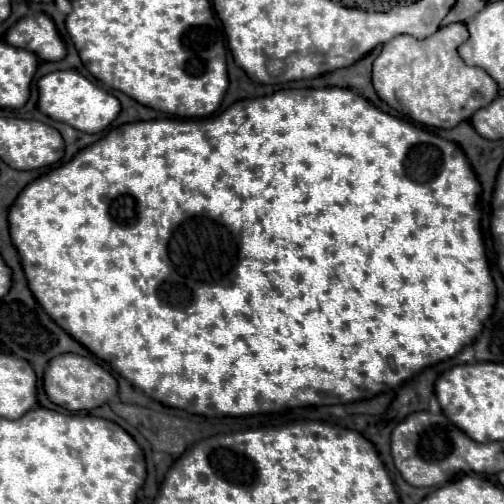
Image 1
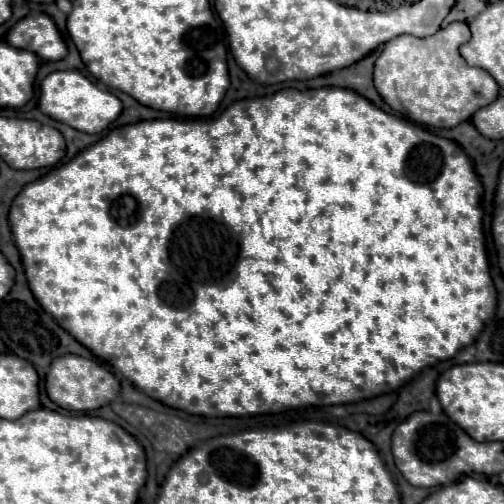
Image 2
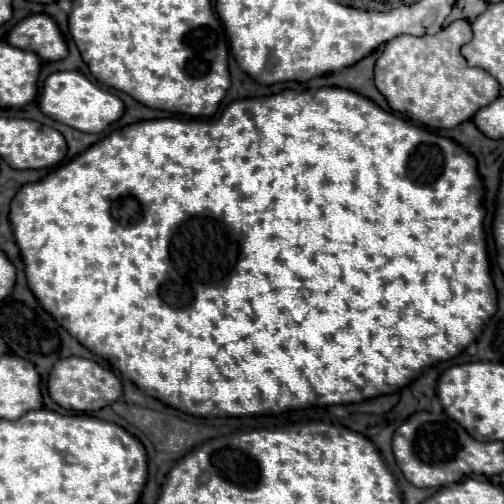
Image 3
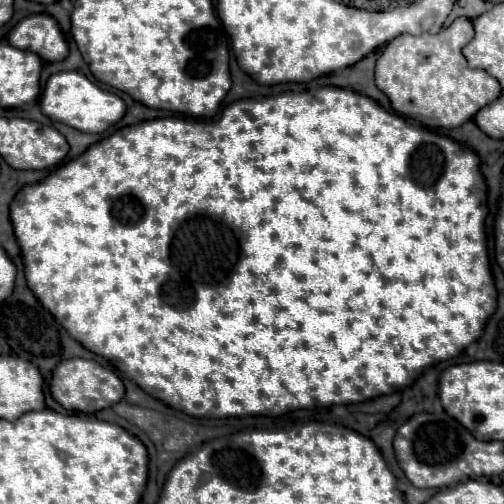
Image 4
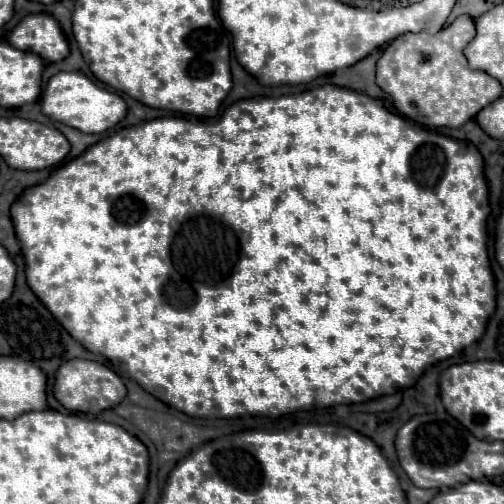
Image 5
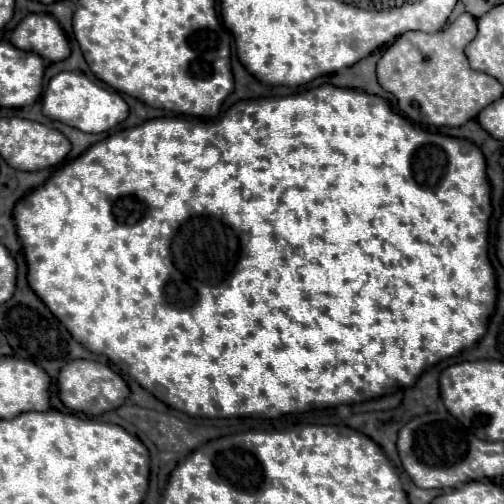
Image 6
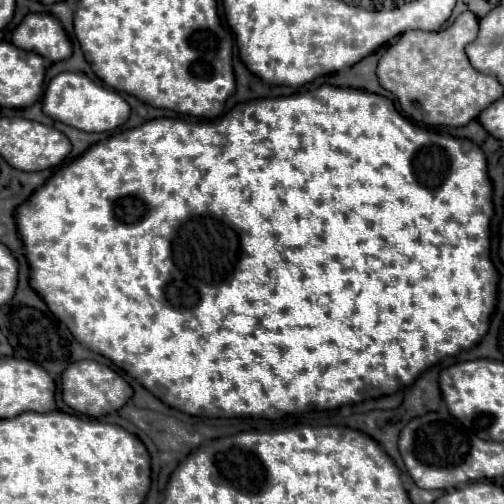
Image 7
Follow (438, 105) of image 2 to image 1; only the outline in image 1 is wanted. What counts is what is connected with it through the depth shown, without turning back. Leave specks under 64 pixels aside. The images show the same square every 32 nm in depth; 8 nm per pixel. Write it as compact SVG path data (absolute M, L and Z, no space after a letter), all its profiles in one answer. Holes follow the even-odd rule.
M456 22L456 24L448 24L440 28L436 34L424 40L416 40L414 36L404 34L404 36L396 36L390 42L386 42L382 46L380 56L374 60L374 70L372 70L372 84L380 100L384 100L390 108L394 108L404 118L424 124L424 126L432 126L432 128L454 128L460 122L470 120L470 116L476 110L488 106L498 96L498 84L492 80L492 76L488 76L488 72L476 66L468 66L460 58L458 46L466 42L468 36L470 34L468 34L466 24Z

